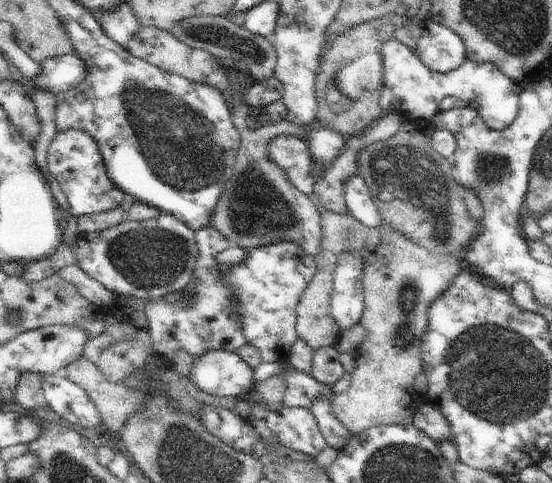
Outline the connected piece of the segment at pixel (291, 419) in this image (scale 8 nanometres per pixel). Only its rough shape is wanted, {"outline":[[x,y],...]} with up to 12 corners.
{"outline":[[282,407],[266,426],[286,449],[327,448],[311,409]]}

